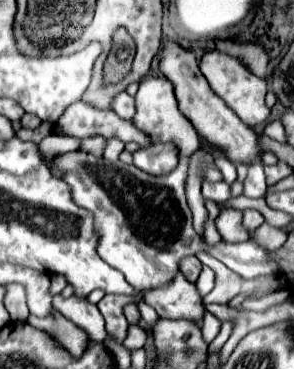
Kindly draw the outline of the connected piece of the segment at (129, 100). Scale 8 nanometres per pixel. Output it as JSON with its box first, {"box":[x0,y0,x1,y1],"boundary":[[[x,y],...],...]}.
{"box":[113,93,136,120],"boundary":[[[127,93],[117,95],[115,103],[113,103],[113,111],[123,117],[123,119],[131,120],[136,113],[134,97],[129,97]]]}

